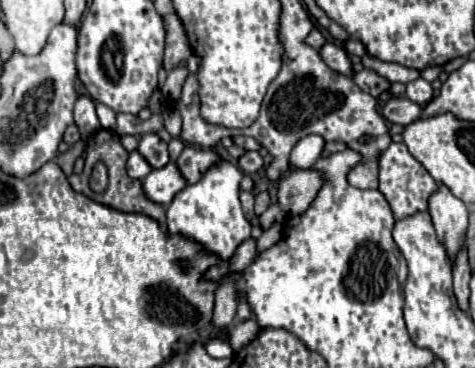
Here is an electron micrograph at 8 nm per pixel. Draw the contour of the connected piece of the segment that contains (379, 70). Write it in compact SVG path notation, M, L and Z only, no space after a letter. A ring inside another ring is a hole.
M370 54L362 56L362 66L368 68L368 70L374 70L376 74L380 74L382 78L386 78L388 82L402 82L402 84L408 84L412 80L416 80L420 76L418 70L412 70L412 68L406 68L406 66L400 66L400 64L390 64L390 62L382 62Z

